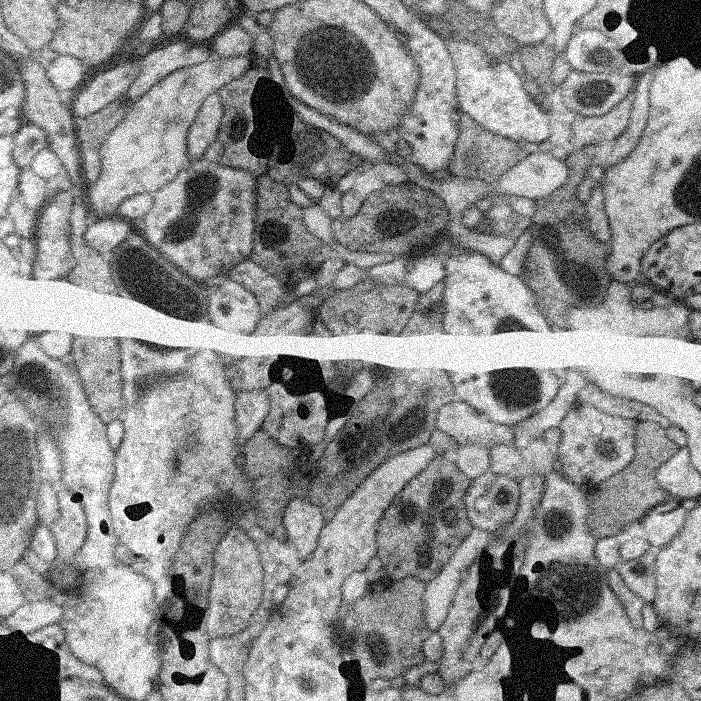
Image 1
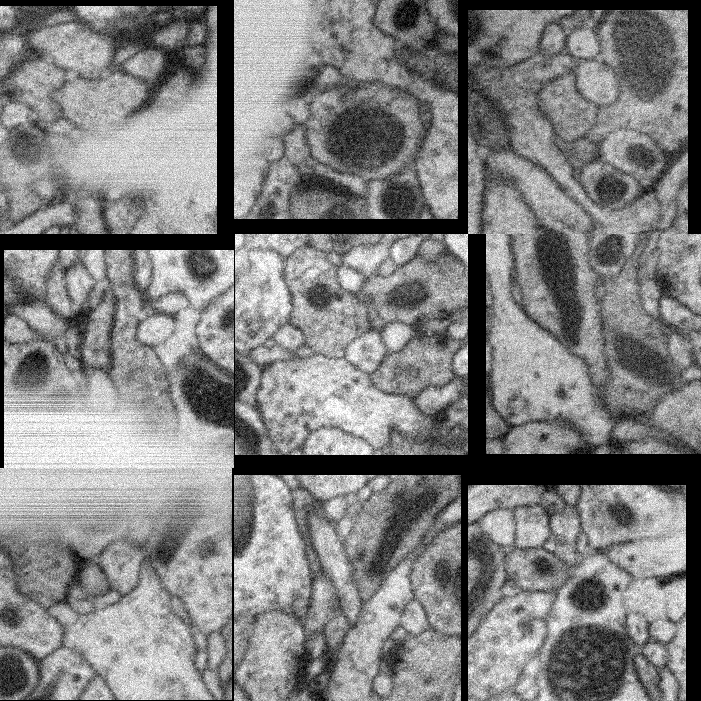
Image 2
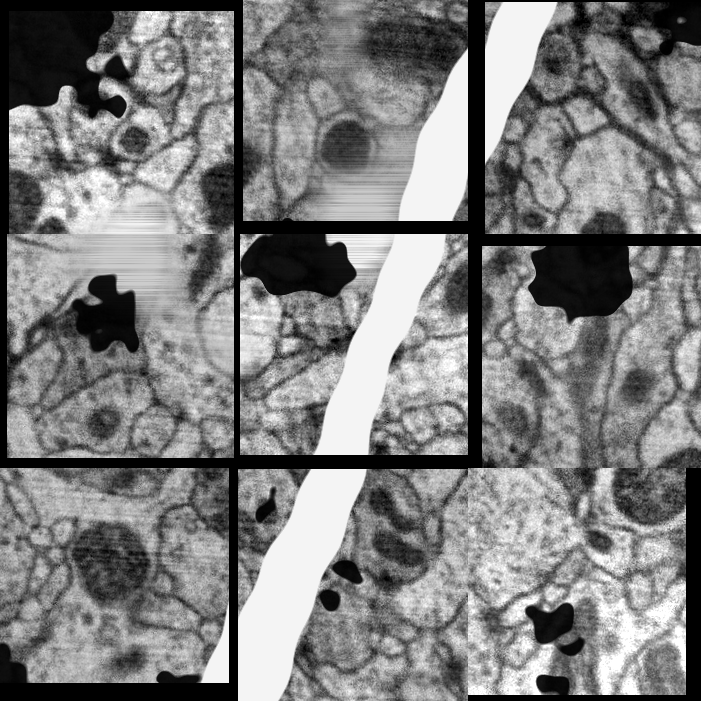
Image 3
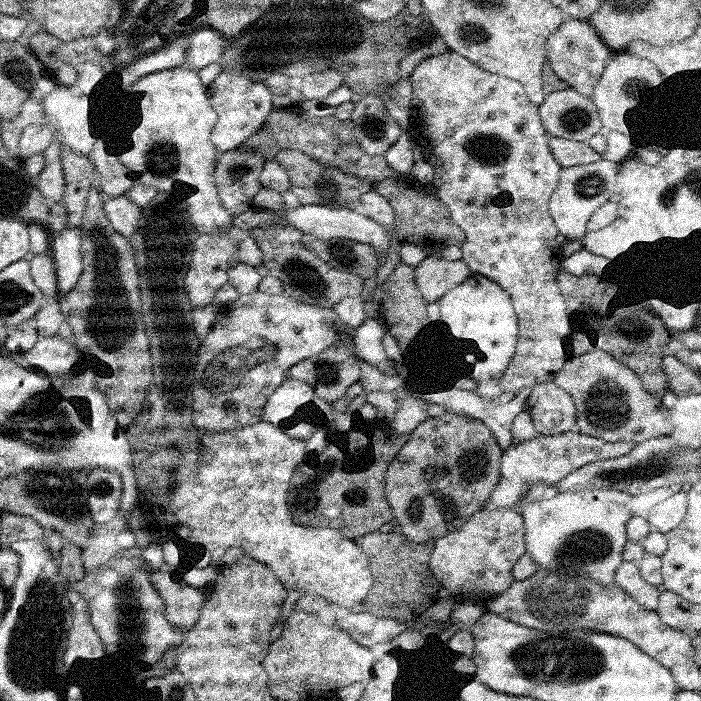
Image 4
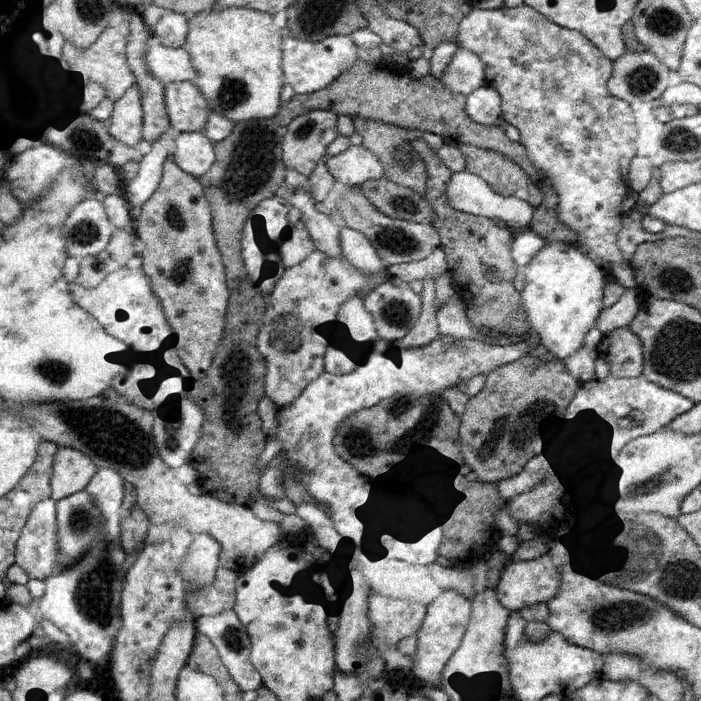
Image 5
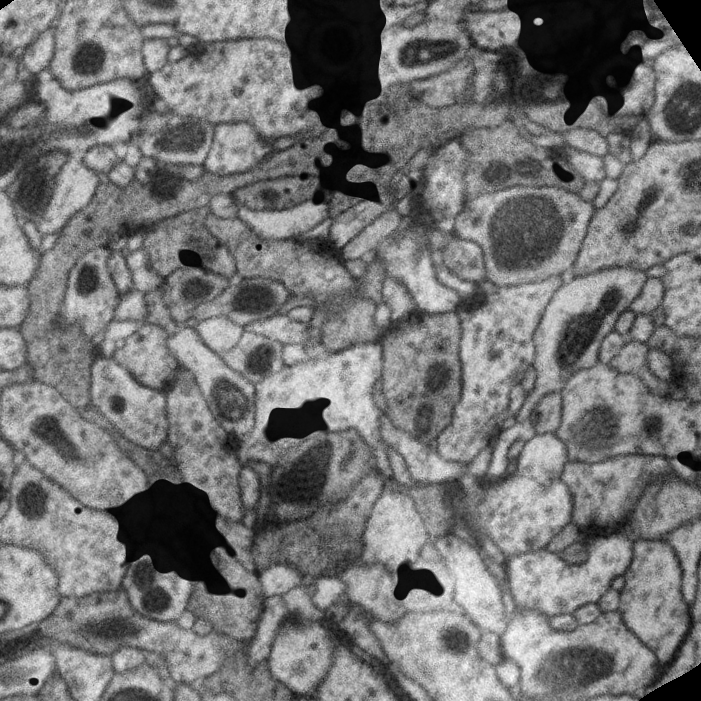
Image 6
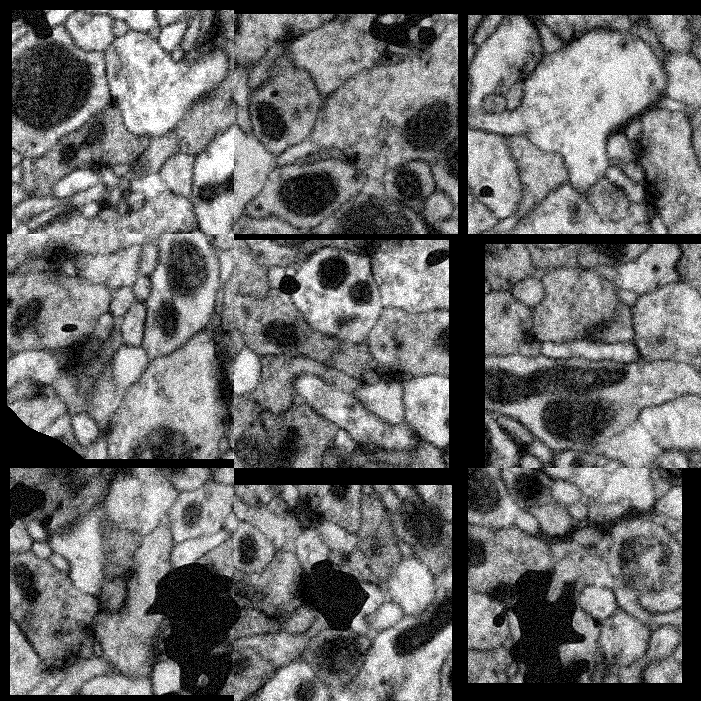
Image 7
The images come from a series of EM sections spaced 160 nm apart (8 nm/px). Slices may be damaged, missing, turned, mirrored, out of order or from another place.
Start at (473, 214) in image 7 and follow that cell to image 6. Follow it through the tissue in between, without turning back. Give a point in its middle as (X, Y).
(668, 504)

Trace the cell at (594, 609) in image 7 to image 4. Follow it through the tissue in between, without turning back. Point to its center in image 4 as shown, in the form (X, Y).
(125, 215)

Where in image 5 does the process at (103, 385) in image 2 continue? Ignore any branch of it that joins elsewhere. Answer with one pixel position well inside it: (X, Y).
(140, 190)

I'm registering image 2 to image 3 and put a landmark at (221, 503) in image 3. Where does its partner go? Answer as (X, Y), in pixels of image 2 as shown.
(480, 589)

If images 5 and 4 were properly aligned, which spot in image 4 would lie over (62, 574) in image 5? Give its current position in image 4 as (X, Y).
(0, 630)

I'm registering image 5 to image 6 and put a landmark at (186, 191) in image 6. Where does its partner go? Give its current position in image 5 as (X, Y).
(430, 121)

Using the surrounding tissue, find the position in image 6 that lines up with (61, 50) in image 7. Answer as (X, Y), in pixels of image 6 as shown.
(486, 253)

